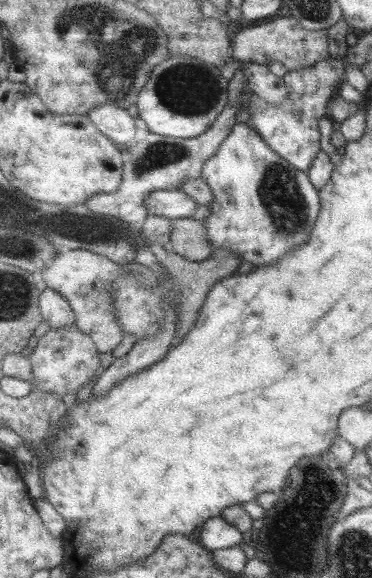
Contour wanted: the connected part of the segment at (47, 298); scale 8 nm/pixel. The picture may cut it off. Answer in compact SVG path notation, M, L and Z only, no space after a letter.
M50 287L42 291L40 309L44 321L50 324L53 330L76 325L77 317L69 301Z

